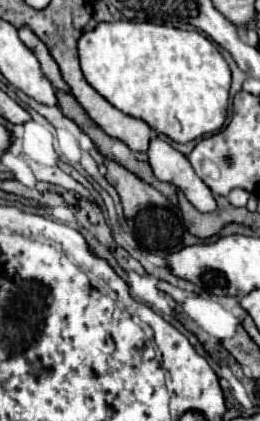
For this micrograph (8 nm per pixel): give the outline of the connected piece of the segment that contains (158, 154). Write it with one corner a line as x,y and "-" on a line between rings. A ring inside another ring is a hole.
152,139
148,147
148,163
154,171
154,177
178,187
186,199
202,213
210,213
216,207
212,191
202,183
202,179
194,173
190,161
172,149
162,139

